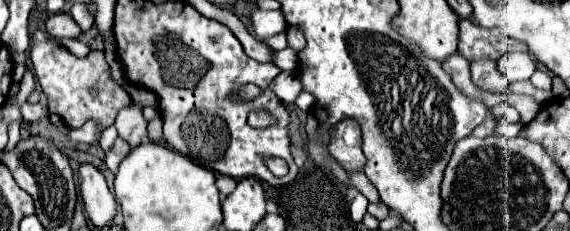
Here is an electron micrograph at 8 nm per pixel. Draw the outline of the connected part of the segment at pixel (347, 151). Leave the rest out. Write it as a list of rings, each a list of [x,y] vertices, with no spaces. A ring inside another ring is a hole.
[[[342,120],[330,132],[328,152],[346,170],[360,172],[366,166],[366,156],[362,152],[362,136],[356,120]]]

